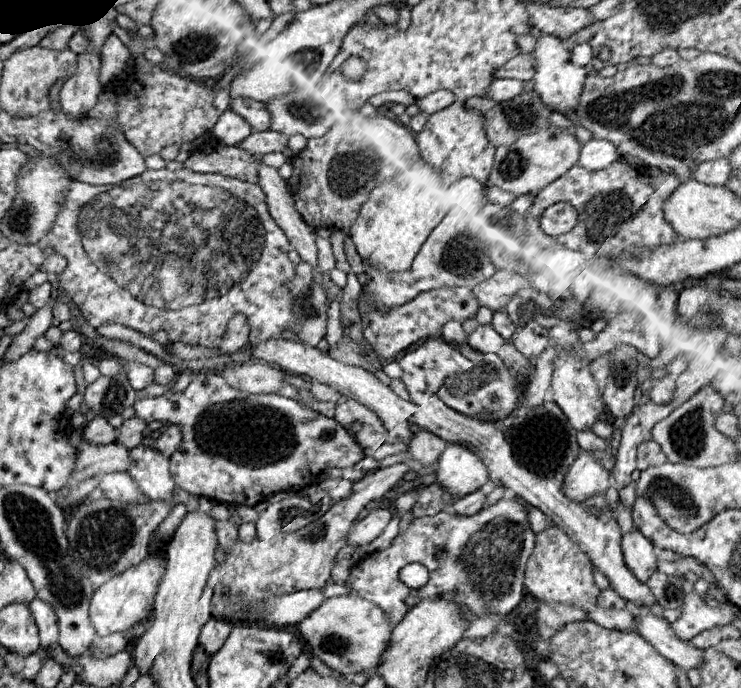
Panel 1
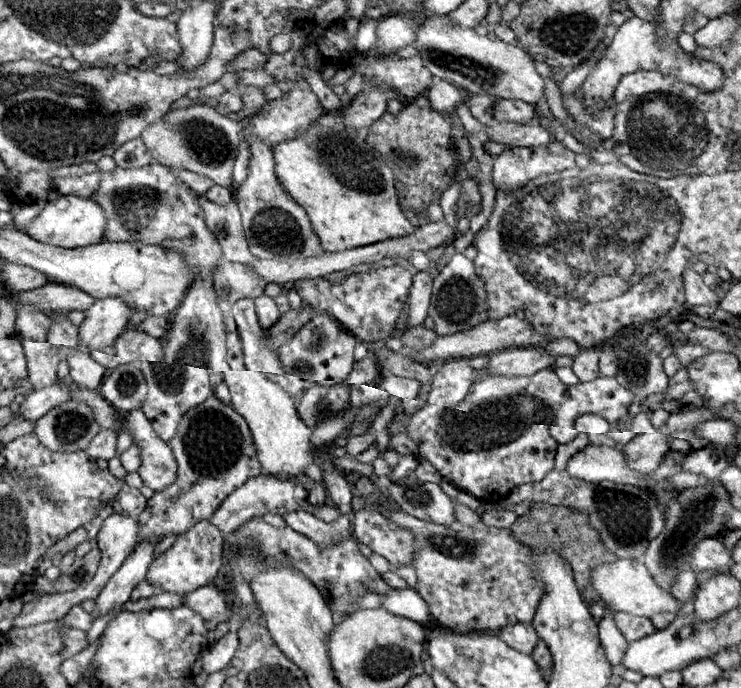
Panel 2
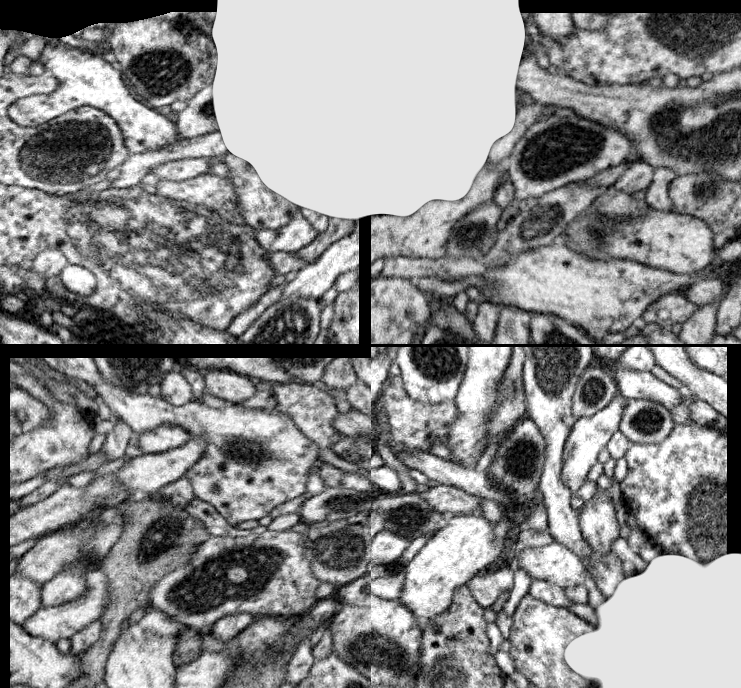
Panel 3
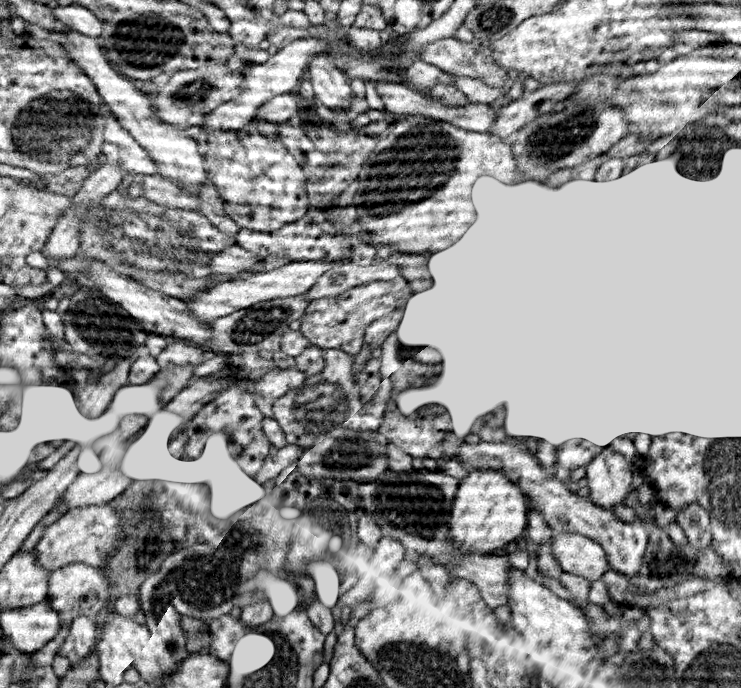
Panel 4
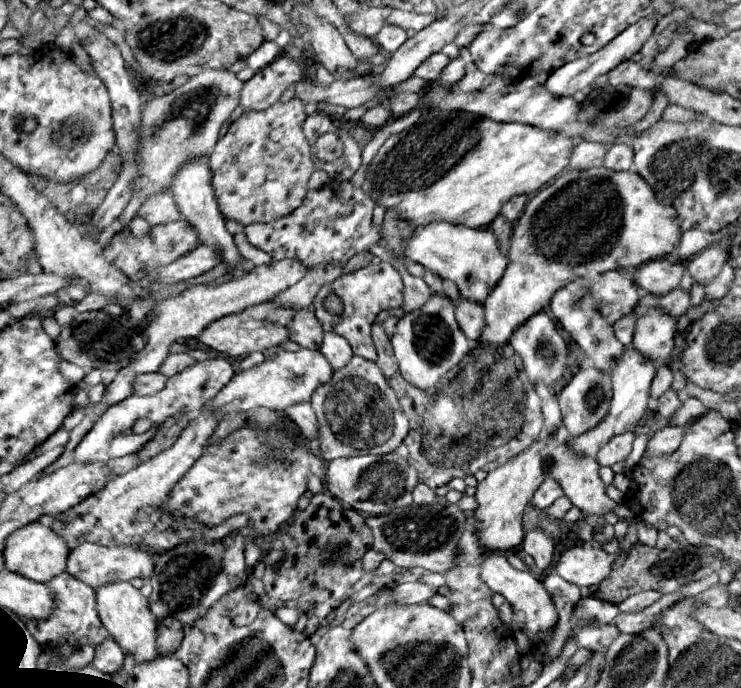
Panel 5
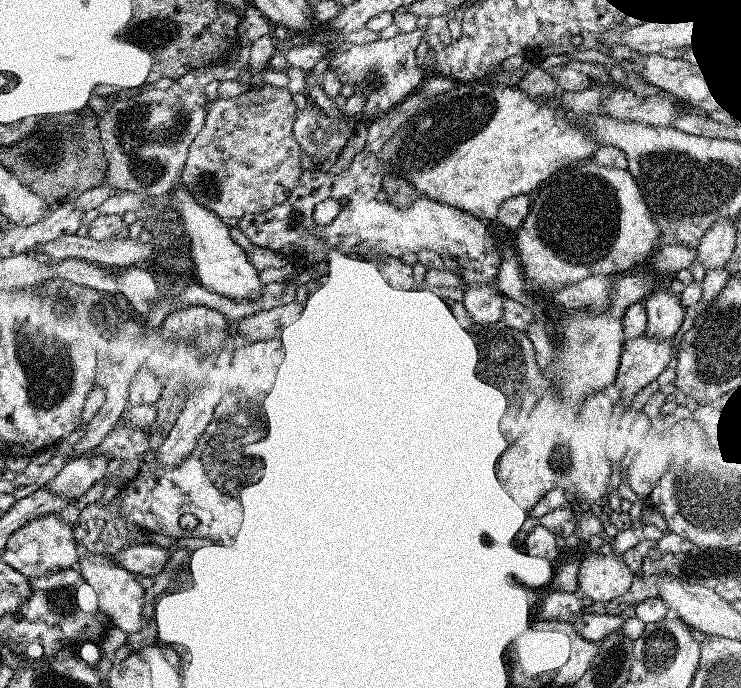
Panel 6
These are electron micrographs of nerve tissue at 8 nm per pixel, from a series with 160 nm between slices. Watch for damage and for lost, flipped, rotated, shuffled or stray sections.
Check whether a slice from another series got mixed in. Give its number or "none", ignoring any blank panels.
none

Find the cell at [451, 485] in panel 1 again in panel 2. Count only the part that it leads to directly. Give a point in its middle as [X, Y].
[281, 444]

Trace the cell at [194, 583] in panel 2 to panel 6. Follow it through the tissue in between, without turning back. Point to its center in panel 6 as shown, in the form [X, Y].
[605, 577]

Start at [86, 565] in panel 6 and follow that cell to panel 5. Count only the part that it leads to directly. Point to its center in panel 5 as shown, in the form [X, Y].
[124, 611]

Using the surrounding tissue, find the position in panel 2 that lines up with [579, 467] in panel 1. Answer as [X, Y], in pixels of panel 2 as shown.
[172, 460]

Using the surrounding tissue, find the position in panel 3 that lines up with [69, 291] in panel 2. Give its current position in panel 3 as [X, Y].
[685, 304]

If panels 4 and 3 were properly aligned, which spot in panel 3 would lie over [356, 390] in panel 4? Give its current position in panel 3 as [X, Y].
[383, 406]

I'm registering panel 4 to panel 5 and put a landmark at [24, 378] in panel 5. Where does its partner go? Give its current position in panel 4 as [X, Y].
[24, 364]

